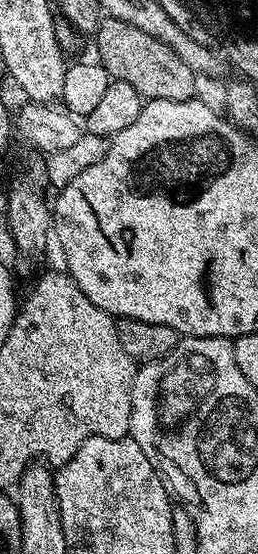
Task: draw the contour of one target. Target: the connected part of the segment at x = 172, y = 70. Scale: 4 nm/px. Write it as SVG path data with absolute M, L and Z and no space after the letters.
M103 17L98 25L96 35L98 41L97 61L108 71L111 79L124 84L132 84L136 92L142 94L143 99L149 100L180 100L188 102L194 98L194 70L168 48L160 40L148 36L148 32L140 32L132 24L124 24L124 20Z

